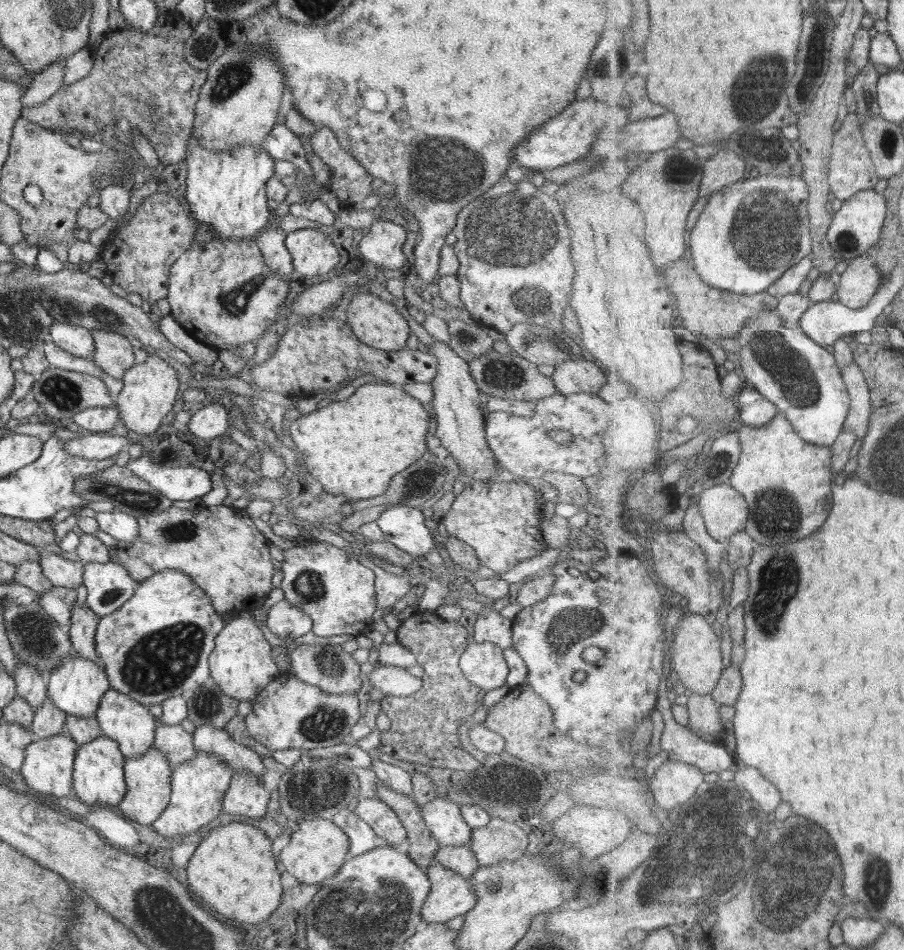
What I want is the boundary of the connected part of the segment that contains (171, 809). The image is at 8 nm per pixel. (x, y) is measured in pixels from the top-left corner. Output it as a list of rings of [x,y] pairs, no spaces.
[[[198,750],[193,759],[176,765],[172,769],[168,806],[151,825],[160,835],[179,840],[200,830],[202,826],[206,826],[219,816],[220,811],[223,810],[224,795],[233,778],[233,770],[228,763],[221,761],[216,755]]]

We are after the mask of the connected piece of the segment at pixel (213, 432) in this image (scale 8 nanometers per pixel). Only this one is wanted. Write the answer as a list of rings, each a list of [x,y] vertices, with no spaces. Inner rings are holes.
[[[214,403],[203,406],[191,416],[188,430],[194,436],[203,440],[211,440],[221,436],[230,426],[228,425],[229,406]]]

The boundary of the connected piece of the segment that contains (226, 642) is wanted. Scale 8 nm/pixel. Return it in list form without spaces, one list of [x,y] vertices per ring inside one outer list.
[[[238,611],[235,618],[224,625],[214,640],[214,650],[208,661],[212,680],[226,696],[240,702],[252,701],[260,690],[274,685],[274,676],[279,672],[272,646],[266,641],[251,613]]]

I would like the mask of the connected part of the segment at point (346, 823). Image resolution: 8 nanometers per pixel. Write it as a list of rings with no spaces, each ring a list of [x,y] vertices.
[[[340,810],[338,816],[334,816],[332,820],[336,826],[342,828],[349,838],[349,851],[346,856],[352,858],[353,856],[369,851],[380,844],[377,834],[374,829],[364,822],[354,810]]]

